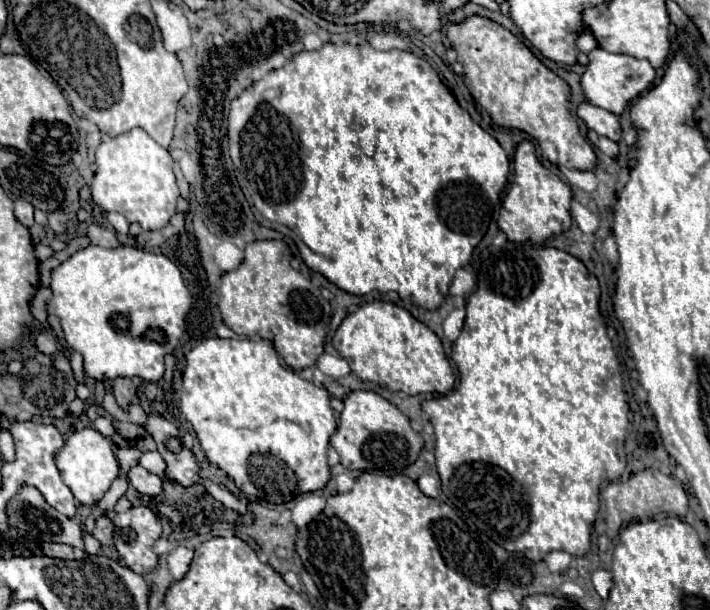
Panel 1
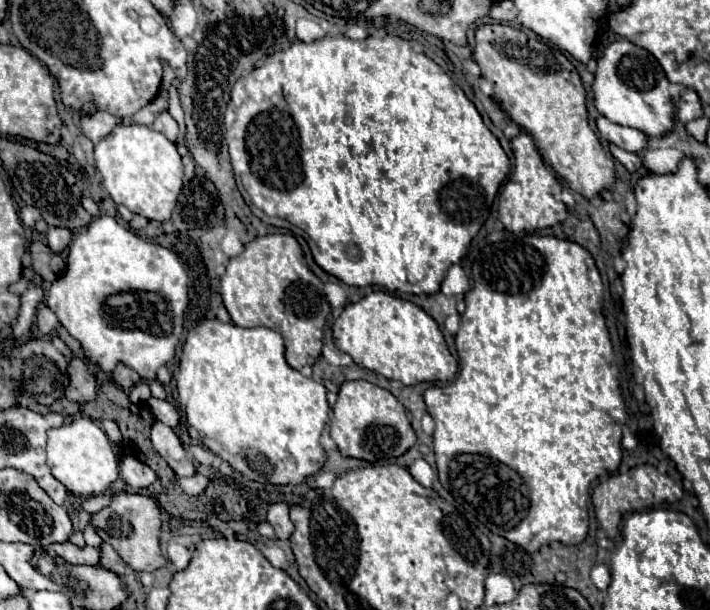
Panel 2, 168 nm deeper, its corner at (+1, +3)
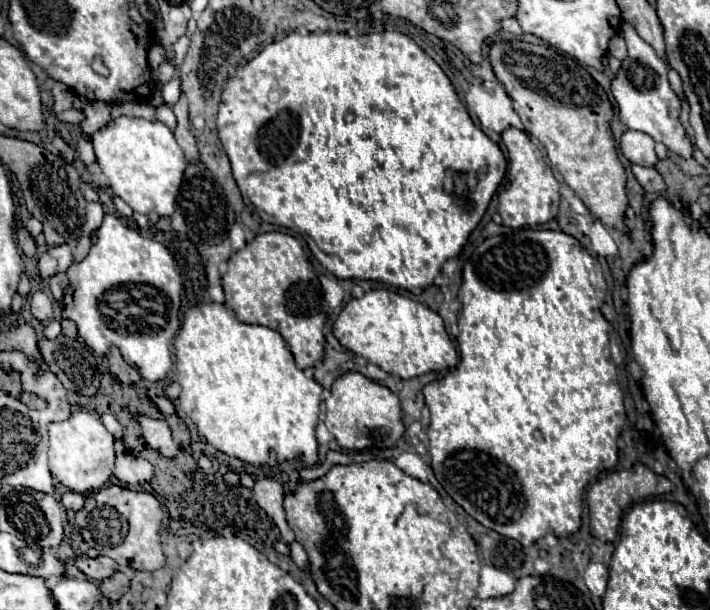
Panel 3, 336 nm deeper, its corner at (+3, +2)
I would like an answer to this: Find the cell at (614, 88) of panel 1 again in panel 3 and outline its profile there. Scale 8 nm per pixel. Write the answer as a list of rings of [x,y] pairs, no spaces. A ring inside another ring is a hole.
[[[622,24],[620,36],[626,40],[628,46],[628,58],[622,60],[622,68],[612,80],[612,94],[618,102],[620,120],[630,128],[648,134],[654,142],[664,144],[670,152],[692,158],[694,144],[686,132],[686,128],[680,122],[680,98],[670,88],[666,78],[666,64],[656,56],[654,48],[646,44],[634,30],[632,24]]]

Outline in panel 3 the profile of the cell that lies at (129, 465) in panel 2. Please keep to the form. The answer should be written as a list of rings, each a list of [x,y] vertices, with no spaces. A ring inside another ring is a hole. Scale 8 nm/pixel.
[[[118,454],[116,464],[114,464],[114,476],[126,484],[126,486],[136,486],[142,482],[150,482],[152,478],[152,464],[144,458],[136,458],[132,454]]]

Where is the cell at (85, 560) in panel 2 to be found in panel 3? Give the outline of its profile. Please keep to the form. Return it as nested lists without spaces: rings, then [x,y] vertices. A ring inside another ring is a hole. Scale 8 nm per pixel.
[[[82,556],[82,558],[76,558],[74,564],[76,564],[88,578],[98,580],[98,582],[110,578],[112,574],[116,574],[116,572],[120,570],[118,564],[112,562],[112,558],[106,558],[106,556],[98,556],[98,558],[86,558],[86,556]]]

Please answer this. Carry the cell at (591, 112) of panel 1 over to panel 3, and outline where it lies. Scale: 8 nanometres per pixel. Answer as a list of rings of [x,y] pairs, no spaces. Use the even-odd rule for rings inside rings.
[[[628,130],[622,140],[620,140],[620,150],[622,154],[630,160],[630,162],[636,162],[640,166],[648,166],[648,168],[654,168],[658,164],[658,156],[654,152],[654,140],[648,136],[648,134],[642,134],[642,132],[634,132],[634,130]]]

